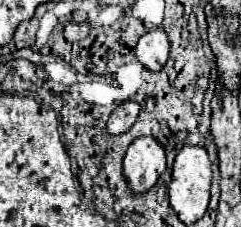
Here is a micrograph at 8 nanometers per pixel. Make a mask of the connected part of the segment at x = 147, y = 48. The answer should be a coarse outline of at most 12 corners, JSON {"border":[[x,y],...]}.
{"border":[[148,30],[138,40],[138,60],[160,70],[170,52],[166,30]]}

